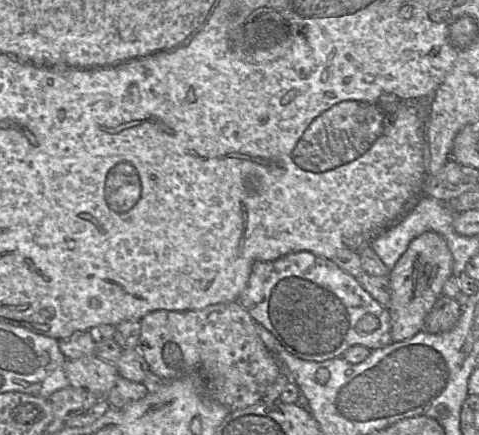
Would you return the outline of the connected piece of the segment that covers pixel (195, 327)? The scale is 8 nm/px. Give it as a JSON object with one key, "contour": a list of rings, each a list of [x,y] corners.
{"contour":[[[238,301],[209,305],[199,310],[157,310],[141,320],[139,351],[149,369],[165,381],[199,373],[203,393],[231,410],[244,409],[262,401],[269,386],[281,374],[274,356],[256,330],[256,322]]]}

